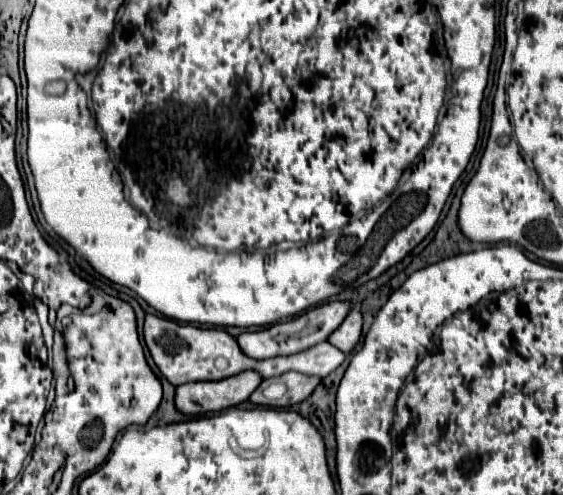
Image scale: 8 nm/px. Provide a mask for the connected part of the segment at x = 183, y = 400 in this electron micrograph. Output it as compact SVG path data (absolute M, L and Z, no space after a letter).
M243 370L217 382L189 382L177 386L175 406L185 414L207 414L237 406L263 382L255 370Z

